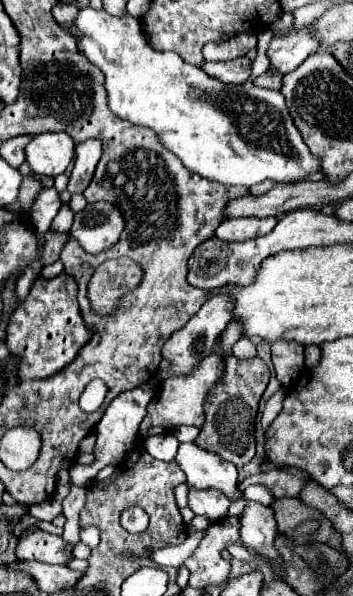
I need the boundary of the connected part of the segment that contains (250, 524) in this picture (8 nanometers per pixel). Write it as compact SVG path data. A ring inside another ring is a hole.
M248 503L248 507L240 515L240 525L242 525L240 535L242 535L244 547L264 557L280 561L278 551L274 549L274 537L278 535L278 529L276 529L272 507Z

